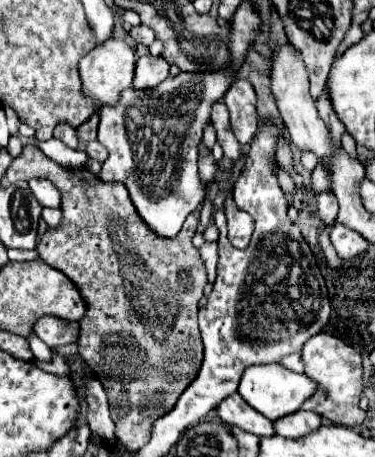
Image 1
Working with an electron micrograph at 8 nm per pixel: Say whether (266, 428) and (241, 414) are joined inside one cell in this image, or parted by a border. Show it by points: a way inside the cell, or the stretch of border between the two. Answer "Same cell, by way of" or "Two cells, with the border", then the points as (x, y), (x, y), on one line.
Same cell, by way of (253, 417)

